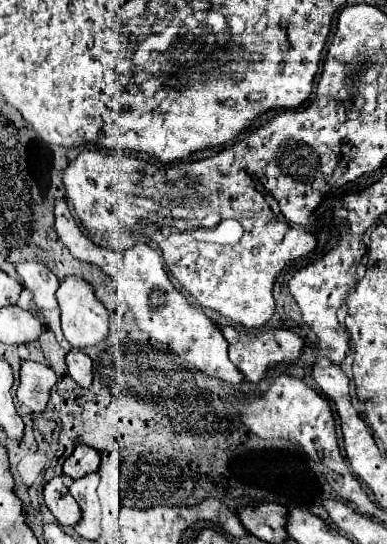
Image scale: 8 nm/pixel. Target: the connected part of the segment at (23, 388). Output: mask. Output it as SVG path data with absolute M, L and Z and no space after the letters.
M25 360L21 362L21 372L19 372L17 400L23 406L31 408L31 412L43 412L55 382L57 376L49 366Z

